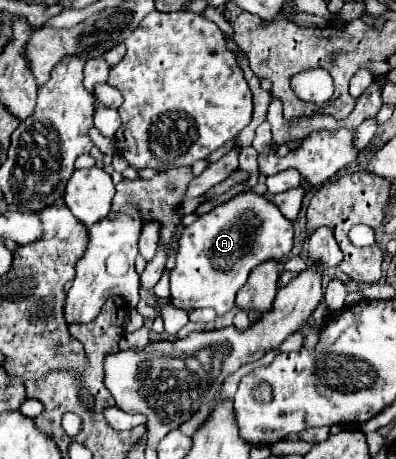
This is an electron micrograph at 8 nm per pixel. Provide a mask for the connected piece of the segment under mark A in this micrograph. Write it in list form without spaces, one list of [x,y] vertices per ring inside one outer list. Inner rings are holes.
[[[240,193],[224,205],[216,205],[182,233],[176,267],[170,271],[170,303],[184,311],[212,307],[218,315],[228,313],[248,273],[272,257],[282,259],[288,255],[292,239],[292,223],[264,195]]]

